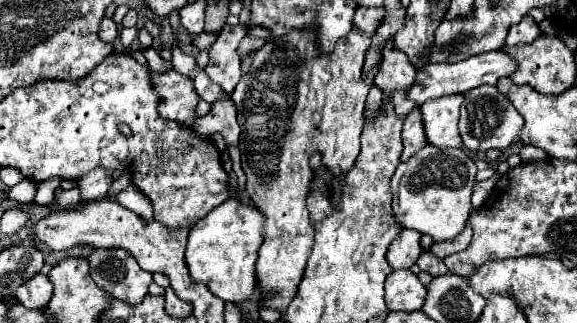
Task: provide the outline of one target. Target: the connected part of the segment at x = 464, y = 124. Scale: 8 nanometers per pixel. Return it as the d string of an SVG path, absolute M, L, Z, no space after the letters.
M480 85L464 95L458 127L460 127L460 137L466 149L474 153L488 151L488 149L506 149L518 139L522 125L524 125L522 115L494 85Z

